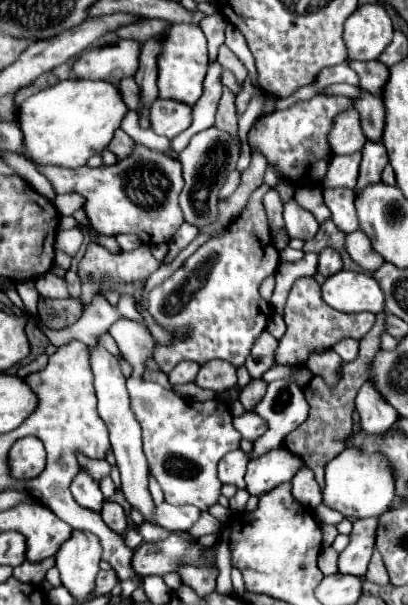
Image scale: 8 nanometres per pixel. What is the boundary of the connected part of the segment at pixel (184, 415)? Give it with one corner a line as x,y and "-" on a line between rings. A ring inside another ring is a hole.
139,382
131,396
131,408
143,428
143,452
149,462
149,472
159,482
165,502
173,506
191,504
199,510
207,510
209,506
217,504
221,496
221,482
217,478
217,462
231,450
239,448
241,434
231,424
231,408
227,402
221,400
207,400
207,402
195,402
193,404
185,398
177,398
173,390
165,390
163,386
155,382

